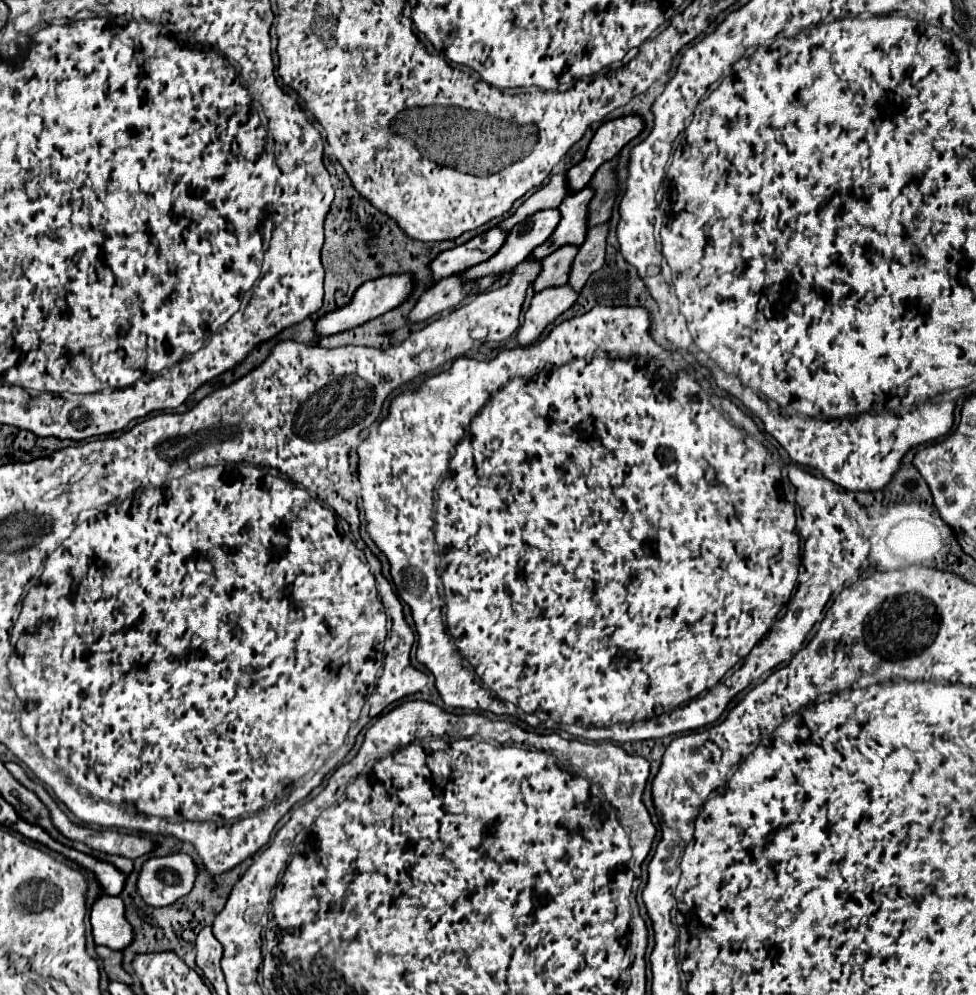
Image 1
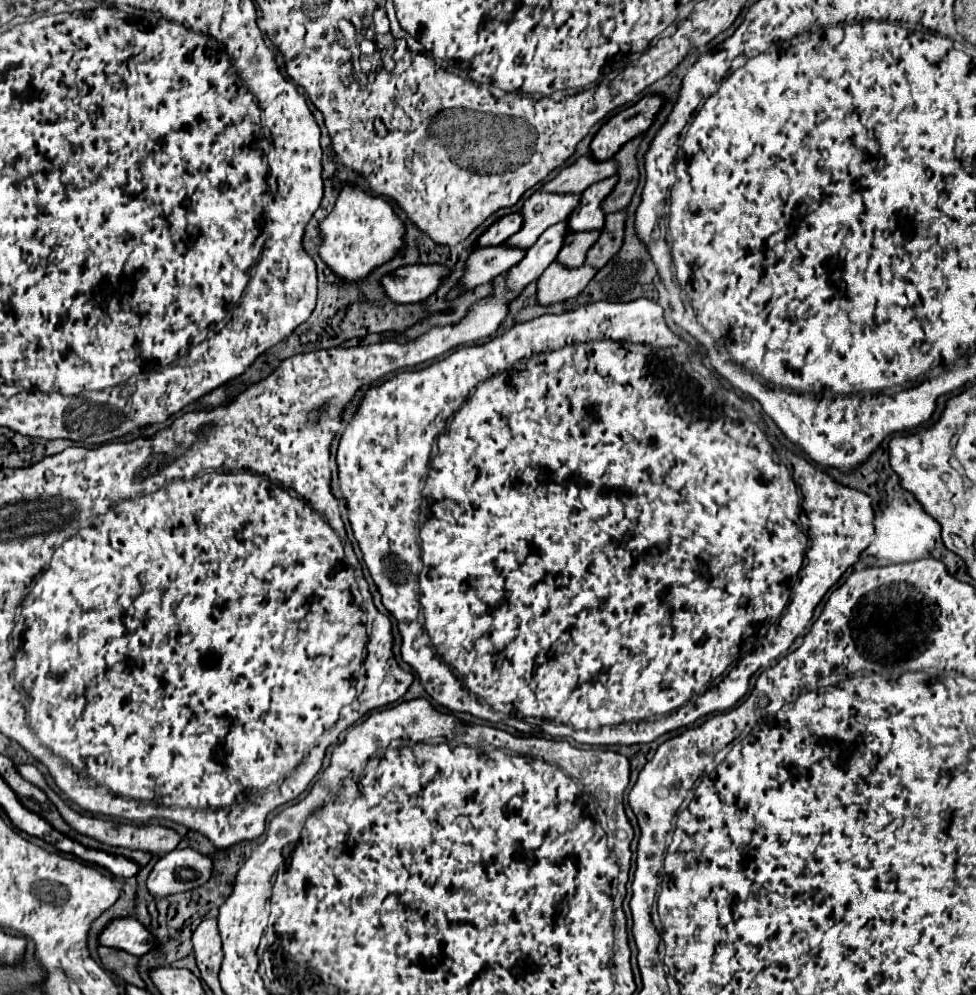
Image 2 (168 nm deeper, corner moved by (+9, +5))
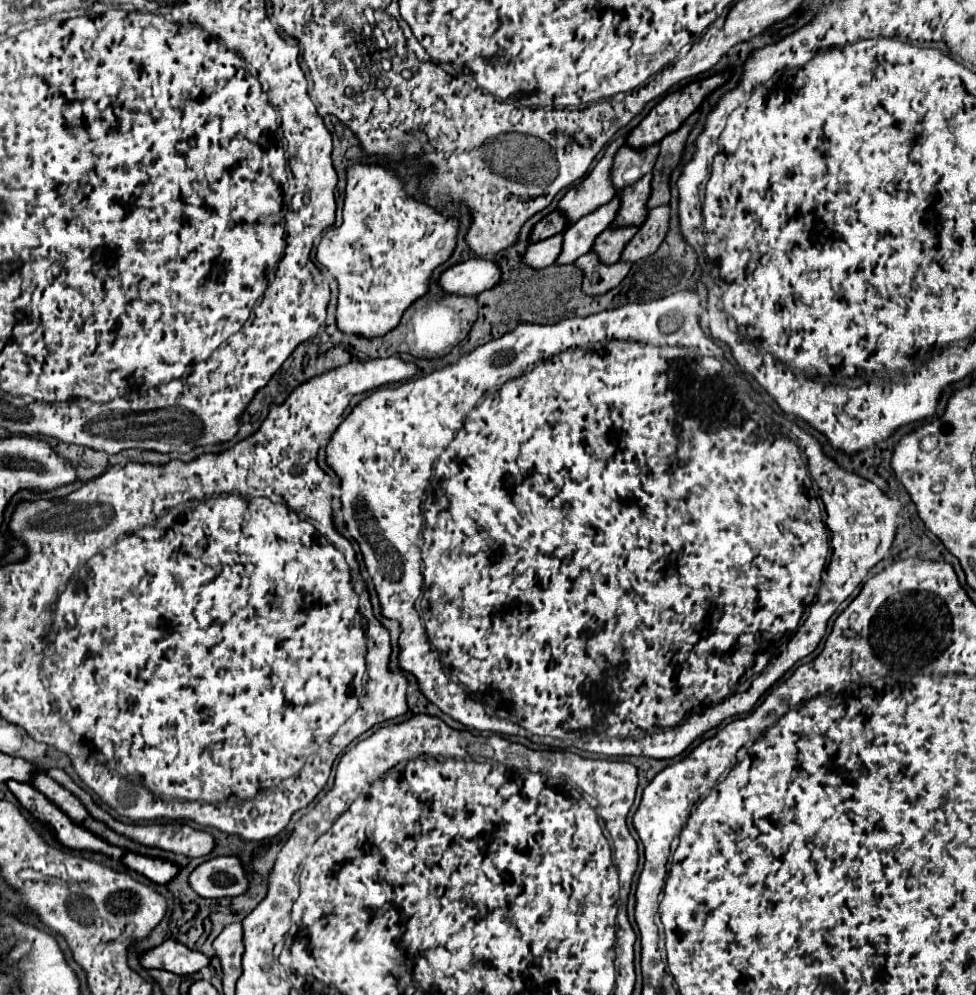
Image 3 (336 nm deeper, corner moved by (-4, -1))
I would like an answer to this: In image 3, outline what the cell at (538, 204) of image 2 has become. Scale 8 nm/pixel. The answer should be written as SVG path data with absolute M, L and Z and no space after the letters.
M624 138L614 140L606 148L606 154L596 164L596 168L584 180L580 180L576 186L572 186L564 194L564 198L558 202L558 210L568 220L568 226L576 224L582 216L590 214L592 210L600 208L602 204L608 204L610 198L614 198L616 190L610 184L610 166L612 166L612 156L616 154L616 150L622 144L624 144Z

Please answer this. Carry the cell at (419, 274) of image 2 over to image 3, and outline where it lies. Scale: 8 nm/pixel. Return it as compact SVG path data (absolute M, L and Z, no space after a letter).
M470 258L444 270L438 278L438 286L442 288L444 294L476 296L492 288L498 280L500 280L500 268L494 262L482 258Z

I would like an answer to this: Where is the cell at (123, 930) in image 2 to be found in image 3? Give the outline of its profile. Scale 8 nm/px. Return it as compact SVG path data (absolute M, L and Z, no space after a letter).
M168 938L162 944L150 948L148 952L140 954L140 964L144 968L160 968L174 974L194 974L200 968L208 966L208 958L202 952L190 950L184 944Z

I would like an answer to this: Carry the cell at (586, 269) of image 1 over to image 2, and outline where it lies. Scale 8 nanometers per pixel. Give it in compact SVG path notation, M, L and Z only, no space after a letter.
M619 210L613 214L607 214L607 222L603 226L603 232L599 240L593 244L593 248L587 252L585 264L591 264L595 268L603 268L615 252L623 246L623 234L625 234L625 220L627 210Z

